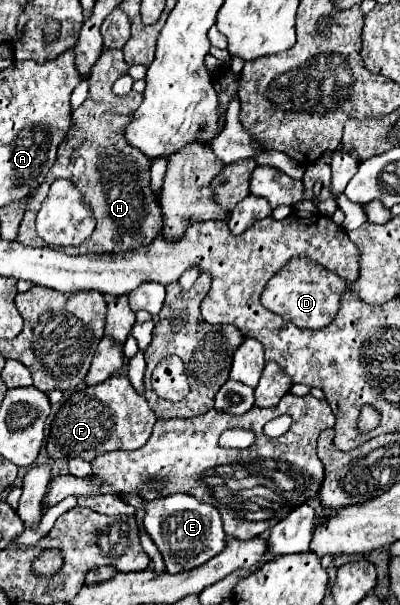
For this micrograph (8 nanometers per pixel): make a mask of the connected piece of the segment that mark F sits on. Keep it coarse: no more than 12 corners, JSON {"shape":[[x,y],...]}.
{"shape":[[126,376],[76,390],[48,456],[136,450],[156,414]]}

